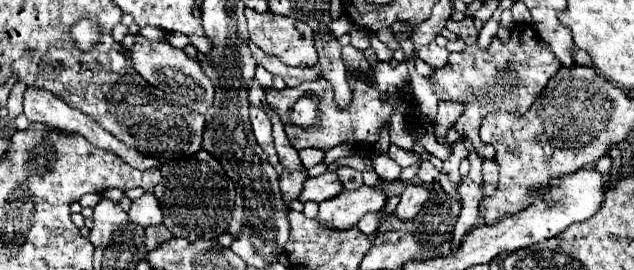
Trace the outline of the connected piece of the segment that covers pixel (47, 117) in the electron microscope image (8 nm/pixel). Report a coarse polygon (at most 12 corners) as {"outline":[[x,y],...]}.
{"outline":[[26,89],[24,115],[116,153],[136,169],[158,163],[44,89]]}

